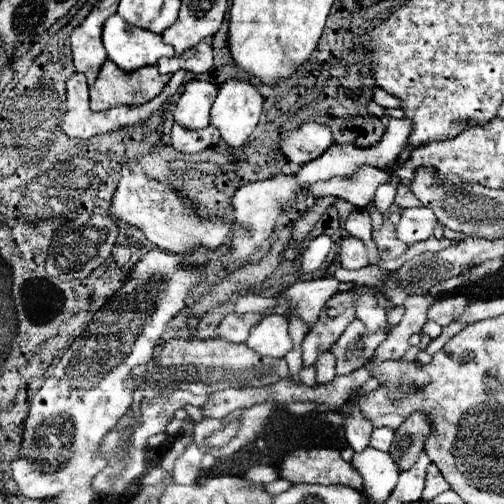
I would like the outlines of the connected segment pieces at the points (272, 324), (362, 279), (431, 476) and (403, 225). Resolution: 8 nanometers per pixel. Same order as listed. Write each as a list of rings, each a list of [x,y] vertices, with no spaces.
[[[280,314],[264,316],[254,328],[250,328],[250,336],[244,342],[260,356],[284,358],[292,348],[292,340],[288,336],[288,320]]]
[[[366,266],[362,270],[344,270],[344,268],[338,268],[334,272],[334,278],[338,282],[356,282],[356,284],[376,286],[378,284],[378,278],[380,278],[380,282],[384,282],[386,274],[390,274],[390,272],[386,272],[386,270],[378,268],[378,266],[370,266],[370,268]]]
[[[430,464],[428,476],[426,476],[426,486],[424,486],[424,492],[422,492],[422,500],[424,500],[424,502],[430,502],[430,500],[434,500],[438,494],[446,492],[448,488],[450,488],[450,484],[444,480],[444,476],[440,474],[440,470],[438,470],[434,464]]]
[[[406,208],[402,210],[400,224],[396,226],[396,234],[406,244],[416,244],[434,236],[434,228],[440,226],[434,212],[430,208]]]

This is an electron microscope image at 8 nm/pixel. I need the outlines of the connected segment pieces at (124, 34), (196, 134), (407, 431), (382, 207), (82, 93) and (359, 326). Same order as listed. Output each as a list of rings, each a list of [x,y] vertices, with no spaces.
[[[118,14],[110,16],[102,30],[108,58],[122,70],[134,72],[142,66],[152,66],[160,58],[172,58],[174,50],[162,38],[144,28],[136,28]]]
[[[174,122],[172,126],[172,148],[182,154],[196,154],[214,146],[214,128],[206,126],[202,130],[186,130]]]
[[[412,412],[404,424],[396,430],[394,444],[390,446],[390,456],[398,462],[400,470],[412,468],[424,450],[424,442],[432,432],[432,422],[426,412]]]
[[[392,176],[390,184],[382,184],[378,190],[376,190],[376,196],[374,196],[374,210],[378,210],[380,214],[386,214],[388,208],[392,206],[394,202],[394,194],[396,194],[396,184],[400,180],[396,176]]]
[[[178,70],[172,74],[170,82],[166,84],[166,88],[162,90],[162,94],[158,94],[154,100],[150,100],[148,104],[142,104],[142,106],[118,106],[118,108],[112,108],[108,112],[92,112],[90,106],[88,106],[88,84],[86,84],[86,76],[82,74],[74,74],[68,82],[66,82],[66,94],[68,94],[68,110],[66,110],[66,118],[62,122],[62,130],[70,136],[70,138],[80,138],[80,140],[88,140],[92,136],[98,136],[98,134],[108,134],[108,132],[116,132],[116,130],[124,130],[128,126],[138,126],[138,124],[144,124],[152,118],[152,114],[168,100],[172,98],[180,86],[184,84],[186,80],[186,72],[184,70]]]
[[[354,320],[332,348],[332,354],[336,356],[336,376],[346,376],[362,368],[384,336],[384,332],[366,332],[366,326],[360,320]]]

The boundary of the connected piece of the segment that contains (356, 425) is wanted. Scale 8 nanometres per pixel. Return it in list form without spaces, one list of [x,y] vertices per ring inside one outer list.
[[[354,412],[354,416],[346,422],[346,440],[348,440],[348,446],[354,452],[366,450],[370,446],[370,432],[372,432],[370,420],[366,420],[362,414]]]

